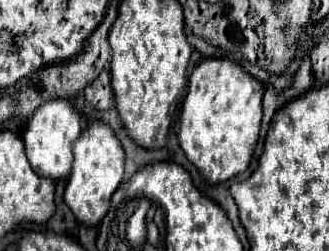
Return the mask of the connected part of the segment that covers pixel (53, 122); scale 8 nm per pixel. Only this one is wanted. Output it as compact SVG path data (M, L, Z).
M52 99L44 103L28 123L28 129L24 133L24 145L26 145L26 155L28 161L38 177L46 179L62 179L70 175L72 169L72 143L80 137L82 125L80 125L80 115L76 109L66 101L66 99Z

